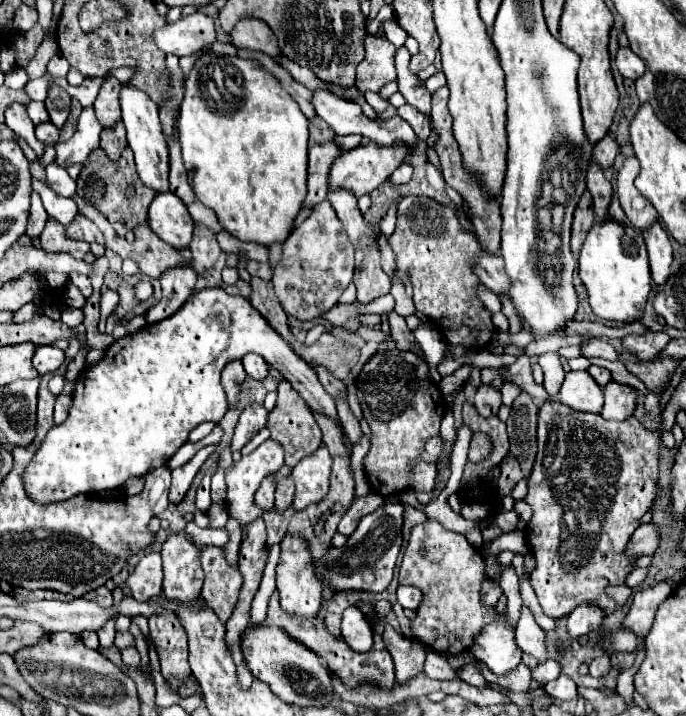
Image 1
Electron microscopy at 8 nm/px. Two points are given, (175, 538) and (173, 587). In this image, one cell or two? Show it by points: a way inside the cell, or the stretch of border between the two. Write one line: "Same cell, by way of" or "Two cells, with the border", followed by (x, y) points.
Same cell, by way of (174, 563)

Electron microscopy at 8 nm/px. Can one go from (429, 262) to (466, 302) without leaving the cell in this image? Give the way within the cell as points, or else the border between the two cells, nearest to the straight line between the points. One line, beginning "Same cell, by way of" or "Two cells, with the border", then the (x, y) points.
Same cell, by way of (452, 279)

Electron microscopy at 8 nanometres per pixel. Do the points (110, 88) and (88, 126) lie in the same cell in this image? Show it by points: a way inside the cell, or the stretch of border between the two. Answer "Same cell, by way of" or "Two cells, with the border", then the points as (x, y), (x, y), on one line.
Two cells, with the border (93, 106), (95, 109), (97, 120), (100, 121), (100, 123), (105, 128)

